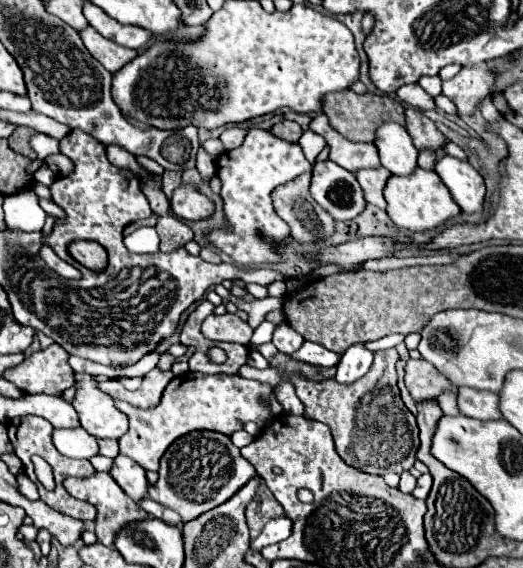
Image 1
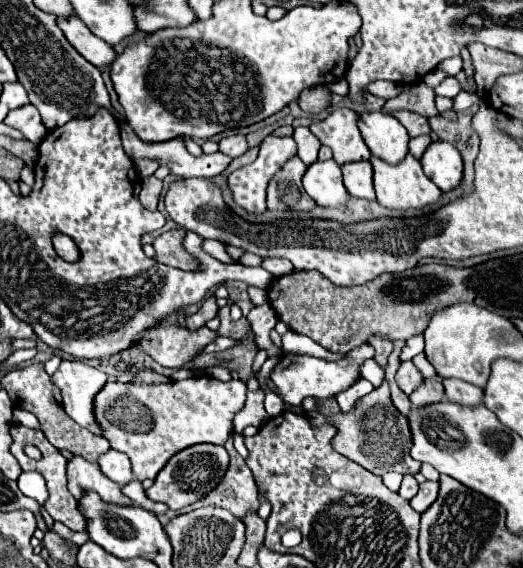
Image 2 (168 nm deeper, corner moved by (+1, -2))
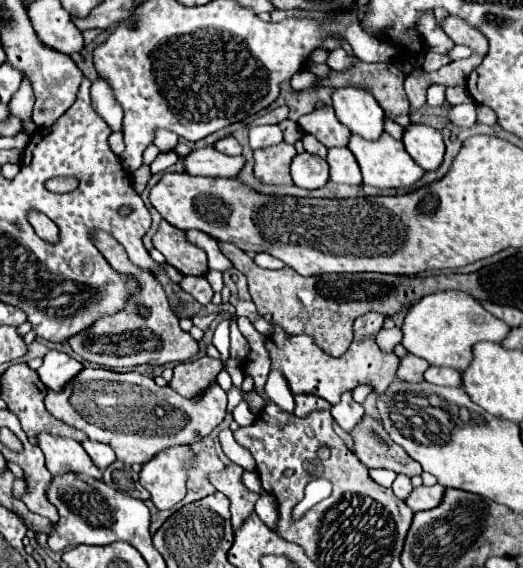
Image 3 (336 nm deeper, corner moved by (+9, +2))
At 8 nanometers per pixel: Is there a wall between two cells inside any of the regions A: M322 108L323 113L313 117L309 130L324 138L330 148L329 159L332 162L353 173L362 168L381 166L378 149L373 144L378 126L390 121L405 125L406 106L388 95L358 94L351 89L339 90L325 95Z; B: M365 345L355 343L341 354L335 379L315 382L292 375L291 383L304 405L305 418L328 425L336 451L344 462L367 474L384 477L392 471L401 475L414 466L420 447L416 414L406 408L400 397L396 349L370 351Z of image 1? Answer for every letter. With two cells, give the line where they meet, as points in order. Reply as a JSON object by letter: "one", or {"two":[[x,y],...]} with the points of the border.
{"A":{"two":[[322,113],[338,131],[350,140],[372,142]]},"B":{"two":[[374,351],[369,370],[360,378],[347,385],[341,384],[334,379]]}}

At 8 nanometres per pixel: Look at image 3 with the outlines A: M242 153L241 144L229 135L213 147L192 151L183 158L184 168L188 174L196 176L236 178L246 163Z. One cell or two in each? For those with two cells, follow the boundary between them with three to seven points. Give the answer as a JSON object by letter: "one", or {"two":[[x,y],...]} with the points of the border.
{"A":{"two":[[214,146],[226,155],[241,155]]}}

